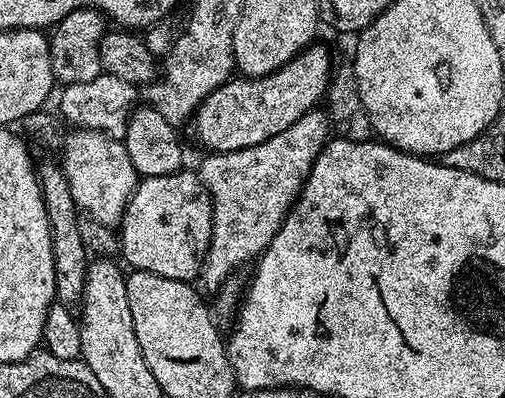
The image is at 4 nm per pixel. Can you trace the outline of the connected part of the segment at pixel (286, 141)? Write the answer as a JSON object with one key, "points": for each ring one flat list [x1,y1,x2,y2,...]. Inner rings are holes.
{"points":[[315,110,305,112,299,120,292,122,292,126,288,126,288,130,280,130,276,138,268,138,268,142,260,142,260,146,248,146,244,150,231,152,215,152,205,157,207,160,203,162,202,168,200,167,200,175,202,184,210,195,212,238,206,260,202,263,200,281,202,280,201,287,207,293,217,293,229,281,226,279,233,274,234,267,241,260,253,261,266,251,266,247,280,230,284,218,290,213,290,207,298,199,300,190,331,132,332,125,327,113]]}

